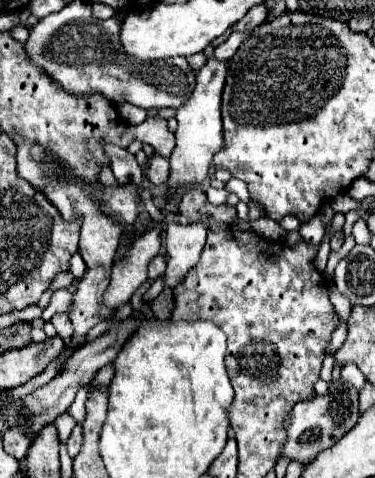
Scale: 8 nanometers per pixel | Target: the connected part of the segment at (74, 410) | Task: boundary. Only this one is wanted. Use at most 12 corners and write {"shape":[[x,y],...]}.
{"shape":[[80,388],[68,414],[82,424],[88,388]]}

